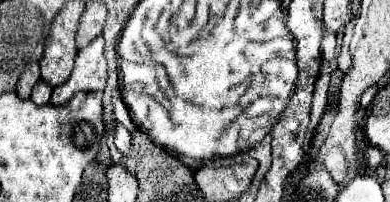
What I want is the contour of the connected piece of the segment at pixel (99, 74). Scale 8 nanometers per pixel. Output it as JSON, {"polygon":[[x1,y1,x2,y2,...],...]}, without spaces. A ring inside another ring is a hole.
{"polygon":[[95,37,87,47,79,49,71,77,53,89,51,103,65,105,77,91,103,91,107,81,107,61,103,55,103,37]]}

